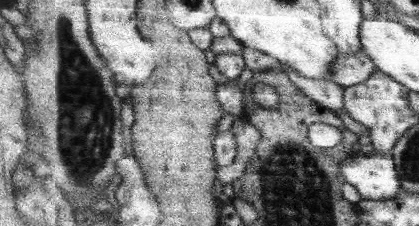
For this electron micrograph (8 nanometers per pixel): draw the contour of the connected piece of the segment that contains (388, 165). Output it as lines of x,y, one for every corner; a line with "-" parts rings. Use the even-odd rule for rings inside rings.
354,153
343,161
341,170
345,180
361,193
362,200
386,201
402,191
401,175
391,154

